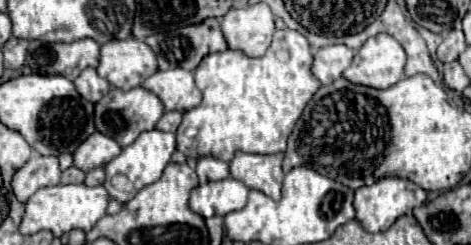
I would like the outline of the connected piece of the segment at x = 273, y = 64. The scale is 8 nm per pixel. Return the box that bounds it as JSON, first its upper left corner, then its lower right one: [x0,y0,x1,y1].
[175,29,321,161]

